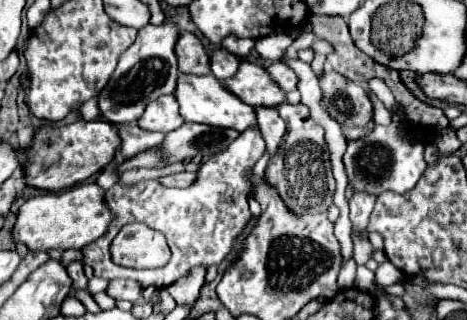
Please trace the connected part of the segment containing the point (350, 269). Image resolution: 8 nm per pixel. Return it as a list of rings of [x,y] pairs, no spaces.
[[[351,259],[345,264],[338,275],[337,284],[340,290],[352,288],[356,277],[357,264]]]

